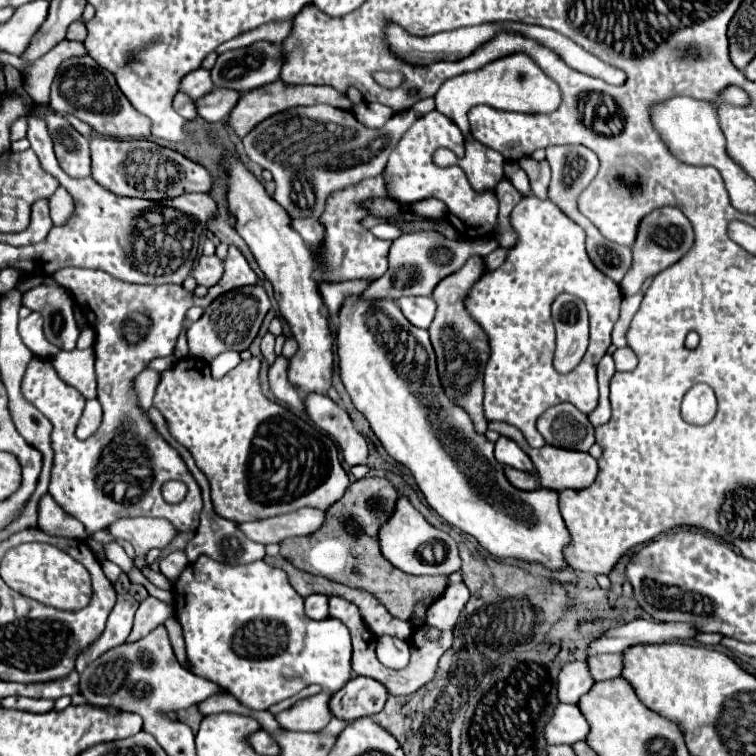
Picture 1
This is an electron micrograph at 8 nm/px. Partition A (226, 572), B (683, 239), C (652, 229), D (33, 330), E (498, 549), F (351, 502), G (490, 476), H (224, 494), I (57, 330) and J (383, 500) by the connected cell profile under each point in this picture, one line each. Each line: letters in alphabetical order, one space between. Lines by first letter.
A
B C
D
E G
F J
H
I

